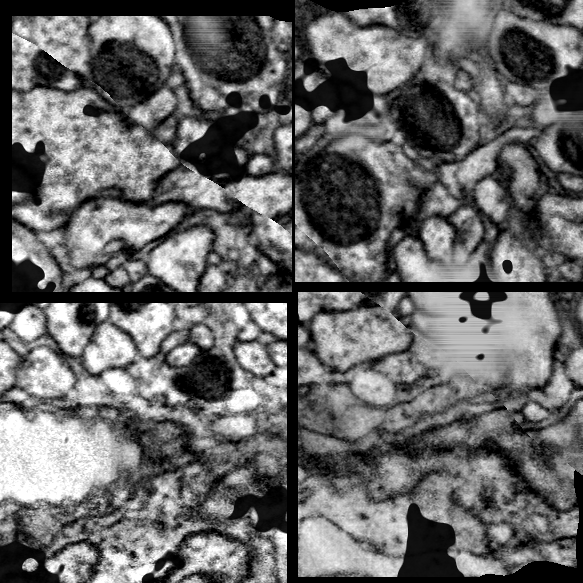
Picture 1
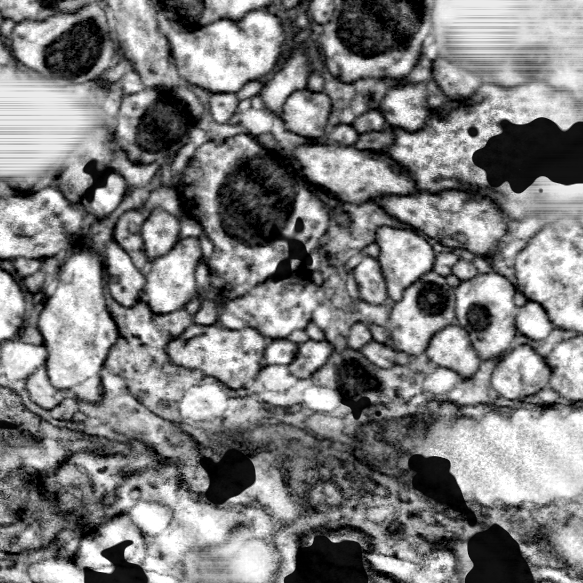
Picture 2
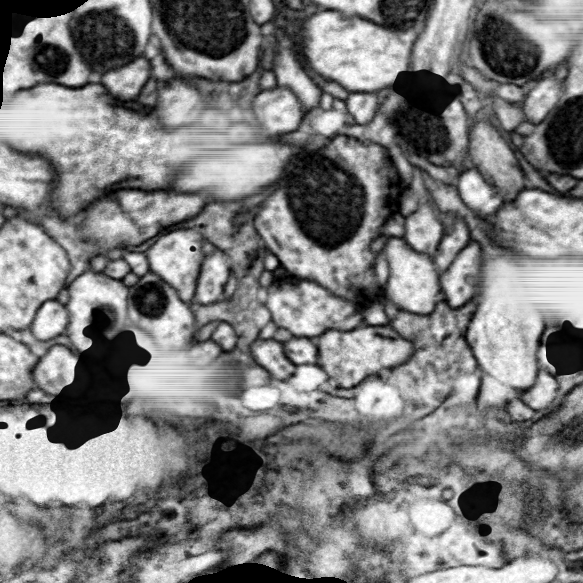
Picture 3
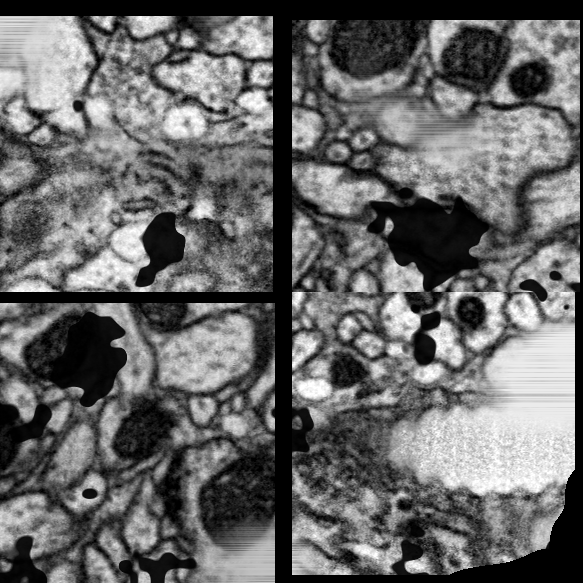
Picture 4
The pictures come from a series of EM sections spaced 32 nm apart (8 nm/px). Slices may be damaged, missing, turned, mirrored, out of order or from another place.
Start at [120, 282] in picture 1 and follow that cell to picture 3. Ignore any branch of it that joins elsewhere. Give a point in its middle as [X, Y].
[115, 269]

